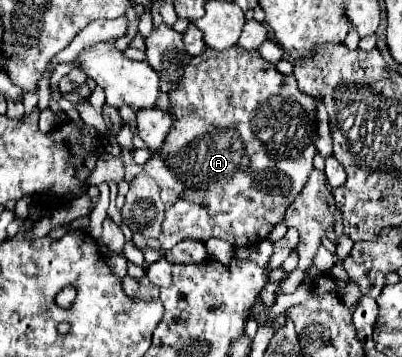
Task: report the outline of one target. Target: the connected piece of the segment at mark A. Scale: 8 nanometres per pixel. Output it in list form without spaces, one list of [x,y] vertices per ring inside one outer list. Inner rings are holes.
[[[238,47],[226,51],[206,49],[194,57],[168,97],[168,113],[174,113],[172,129],[160,153],[144,165],[144,171],[158,181],[166,209],[158,237],[160,247],[170,251],[182,239],[206,241],[210,237],[224,239],[234,247],[246,247],[250,239],[266,239],[310,177],[312,157],[316,155],[314,99],[298,91],[294,75],[282,75],[260,53]]]

